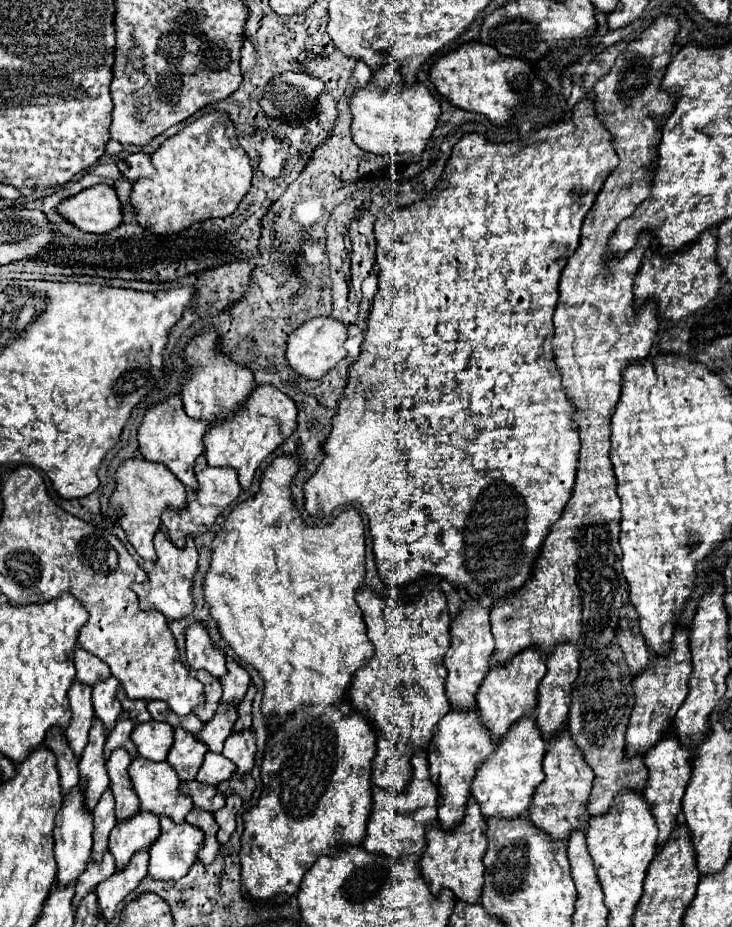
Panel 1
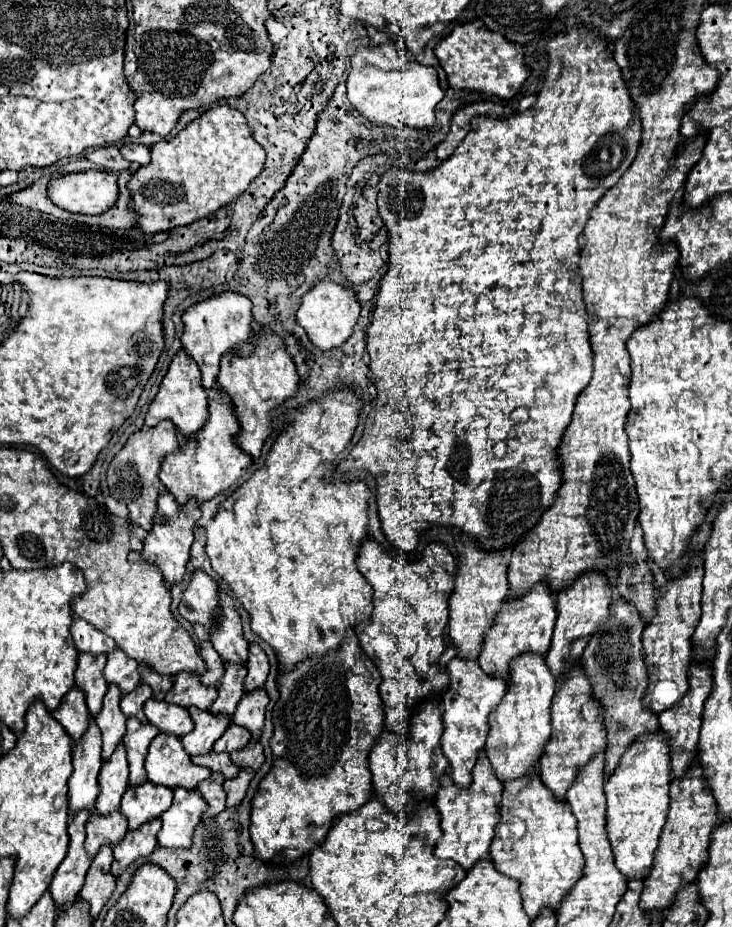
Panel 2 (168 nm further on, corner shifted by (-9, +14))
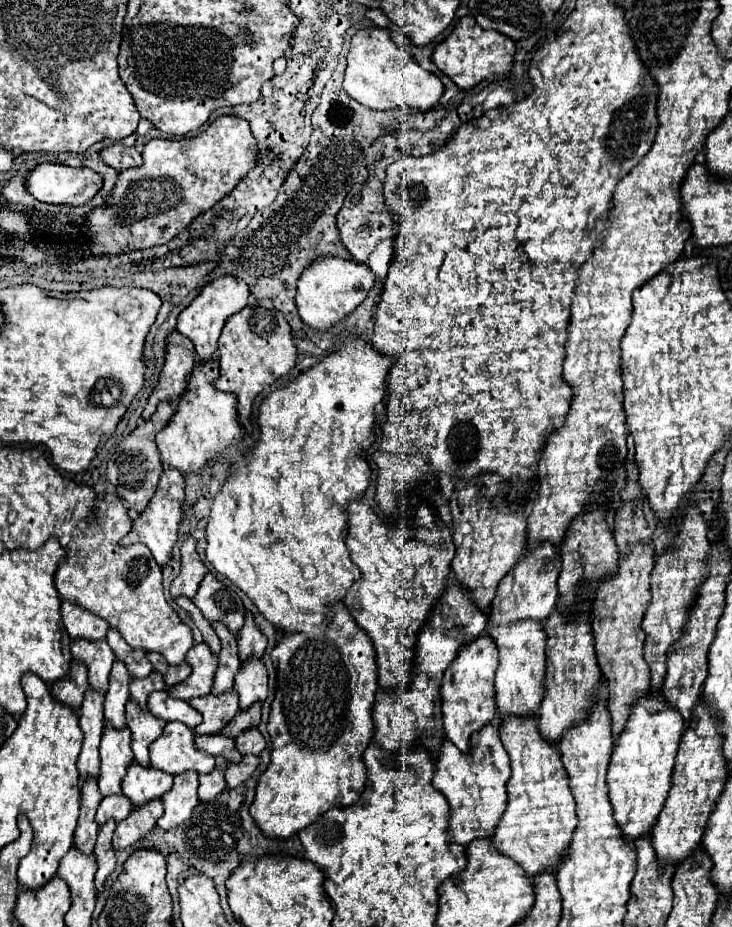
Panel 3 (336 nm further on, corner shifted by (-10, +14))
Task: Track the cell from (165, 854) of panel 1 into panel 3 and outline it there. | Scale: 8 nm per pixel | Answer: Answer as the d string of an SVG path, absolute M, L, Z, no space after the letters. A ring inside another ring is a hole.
M184 772L174 776L174 786L168 794L164 794L164 814L158 818L158 826L164 830L172 830L178 824L186 822L198 804L198 774Z

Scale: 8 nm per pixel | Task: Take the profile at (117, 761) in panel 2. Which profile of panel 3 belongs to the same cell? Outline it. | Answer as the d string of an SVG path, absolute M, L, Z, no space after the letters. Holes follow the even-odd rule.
M104 720L104 732L102 732L102 742L100 742L100 792L104 796L110 794L120 794L122 792L122 778L126 774L128 764L132 762L132 734L128 728L124 730L112 730L108 726L108 720Z

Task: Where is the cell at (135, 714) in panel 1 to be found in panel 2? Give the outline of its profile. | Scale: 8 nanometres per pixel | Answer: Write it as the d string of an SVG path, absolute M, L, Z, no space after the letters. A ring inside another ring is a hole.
M139 664L139 674L141 674L141 682L149 684L153 690L153 698L155 700L163 700L167 690L171 688L171 678L153 672L147 664Z

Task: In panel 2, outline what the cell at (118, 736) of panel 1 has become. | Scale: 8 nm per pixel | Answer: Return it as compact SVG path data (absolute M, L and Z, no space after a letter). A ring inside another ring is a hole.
M139 684L139 686L135 688L135 692L131 692L129 696L125 694L125 696L121 698L121 710L123 710L123 714L125 714L127 718L135 716L139 722L147 722L147 718L145 718L145 714L143 714L143 704L145 704L145 700L149 700L149 698L151 698L151 688L147 688L147 684Z

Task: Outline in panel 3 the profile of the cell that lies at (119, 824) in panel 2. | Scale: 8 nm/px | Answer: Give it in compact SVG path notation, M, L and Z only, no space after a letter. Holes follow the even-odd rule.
M112 794L108 798L102 798L98 812L96 812L96 822L102 826L108 818L120 822L124 820L132 810L132 804L128 802L128 798L124 798L124 794Z

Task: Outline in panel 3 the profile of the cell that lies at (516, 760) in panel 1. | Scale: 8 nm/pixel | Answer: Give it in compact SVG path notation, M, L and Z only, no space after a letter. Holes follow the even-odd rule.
M516 622L516 626L496 626L488 634L498 652L500 666L496 670L496 702L498 714L532 716L544 698L544 670L546 670L546 634L542 622Z

